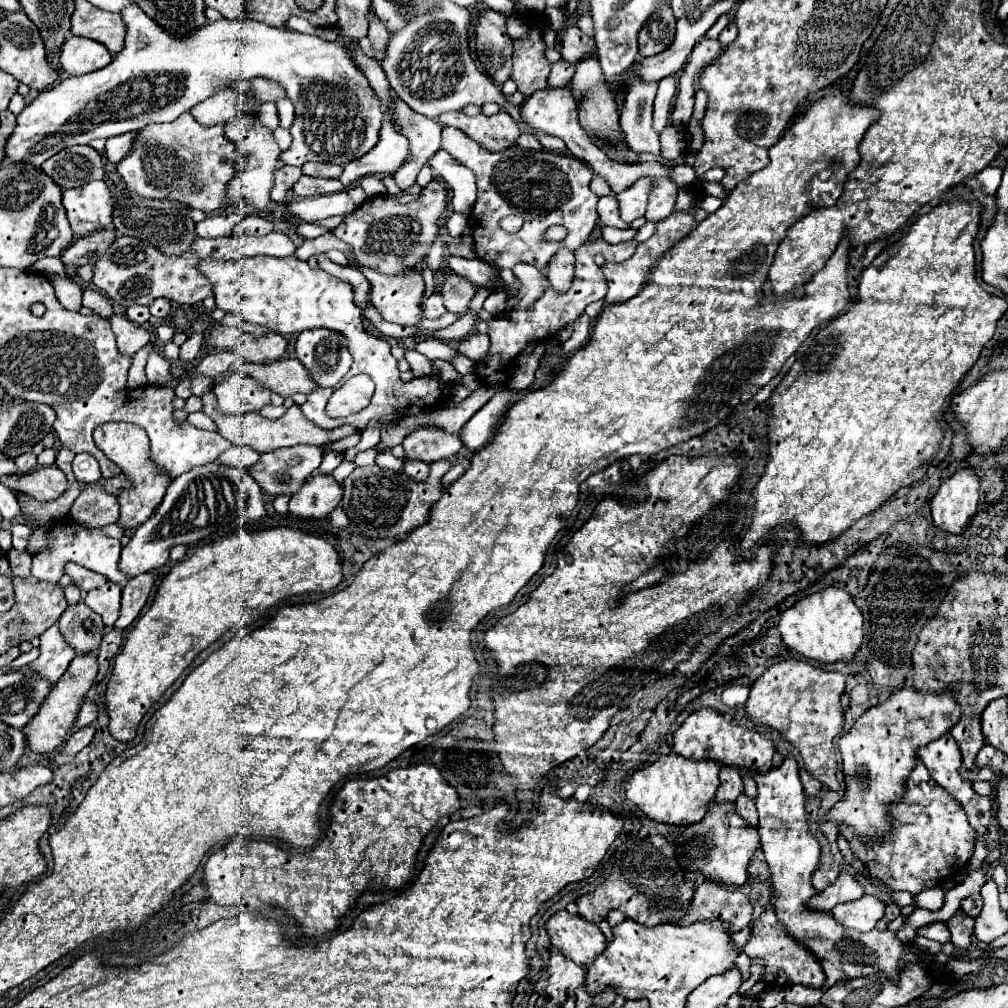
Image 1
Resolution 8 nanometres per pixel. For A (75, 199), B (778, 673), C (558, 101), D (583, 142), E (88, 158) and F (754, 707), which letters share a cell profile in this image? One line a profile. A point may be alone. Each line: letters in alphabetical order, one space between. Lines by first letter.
A
B F
C D
E

